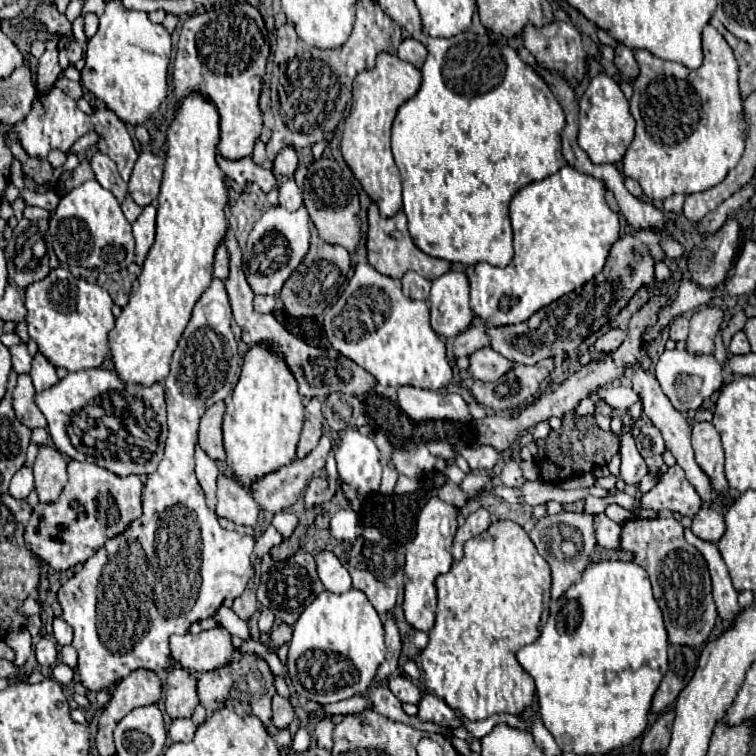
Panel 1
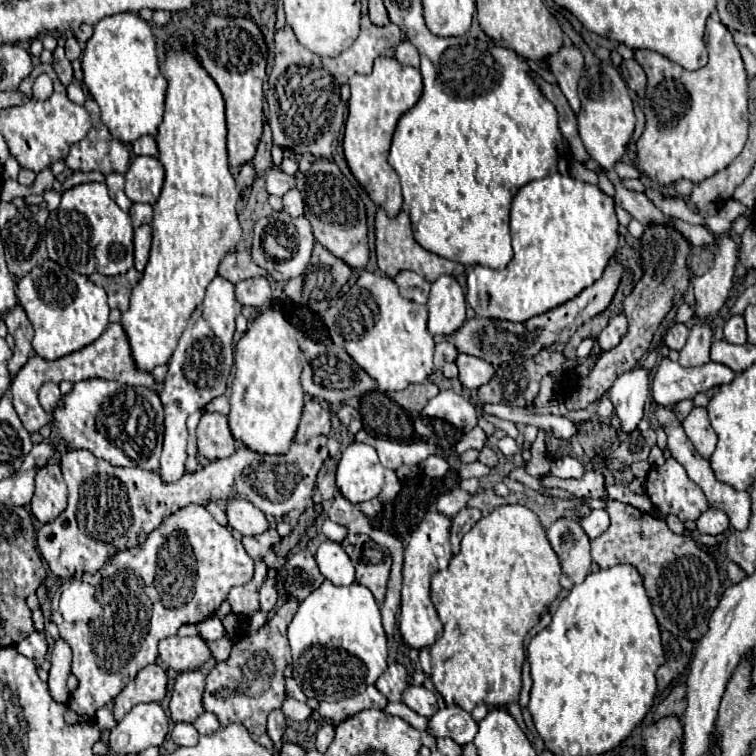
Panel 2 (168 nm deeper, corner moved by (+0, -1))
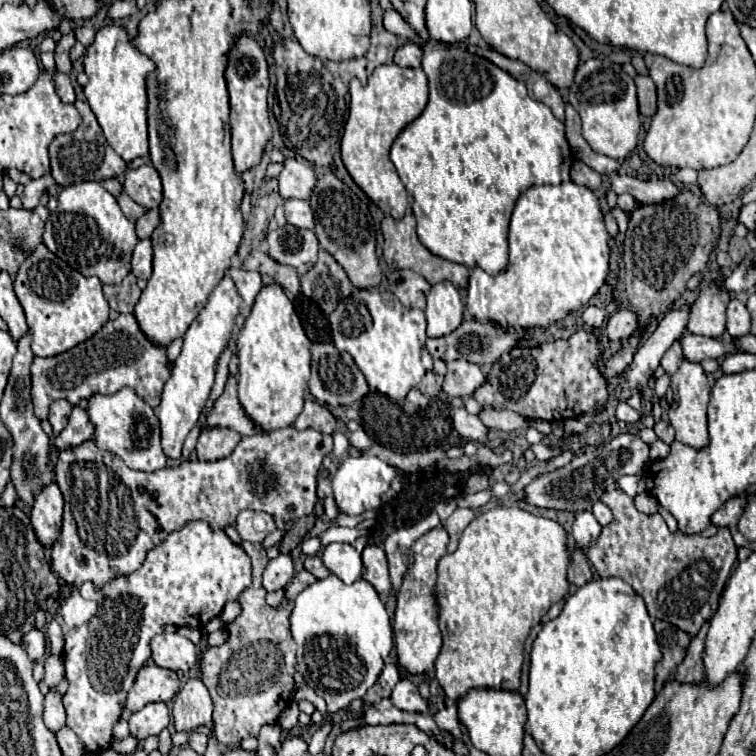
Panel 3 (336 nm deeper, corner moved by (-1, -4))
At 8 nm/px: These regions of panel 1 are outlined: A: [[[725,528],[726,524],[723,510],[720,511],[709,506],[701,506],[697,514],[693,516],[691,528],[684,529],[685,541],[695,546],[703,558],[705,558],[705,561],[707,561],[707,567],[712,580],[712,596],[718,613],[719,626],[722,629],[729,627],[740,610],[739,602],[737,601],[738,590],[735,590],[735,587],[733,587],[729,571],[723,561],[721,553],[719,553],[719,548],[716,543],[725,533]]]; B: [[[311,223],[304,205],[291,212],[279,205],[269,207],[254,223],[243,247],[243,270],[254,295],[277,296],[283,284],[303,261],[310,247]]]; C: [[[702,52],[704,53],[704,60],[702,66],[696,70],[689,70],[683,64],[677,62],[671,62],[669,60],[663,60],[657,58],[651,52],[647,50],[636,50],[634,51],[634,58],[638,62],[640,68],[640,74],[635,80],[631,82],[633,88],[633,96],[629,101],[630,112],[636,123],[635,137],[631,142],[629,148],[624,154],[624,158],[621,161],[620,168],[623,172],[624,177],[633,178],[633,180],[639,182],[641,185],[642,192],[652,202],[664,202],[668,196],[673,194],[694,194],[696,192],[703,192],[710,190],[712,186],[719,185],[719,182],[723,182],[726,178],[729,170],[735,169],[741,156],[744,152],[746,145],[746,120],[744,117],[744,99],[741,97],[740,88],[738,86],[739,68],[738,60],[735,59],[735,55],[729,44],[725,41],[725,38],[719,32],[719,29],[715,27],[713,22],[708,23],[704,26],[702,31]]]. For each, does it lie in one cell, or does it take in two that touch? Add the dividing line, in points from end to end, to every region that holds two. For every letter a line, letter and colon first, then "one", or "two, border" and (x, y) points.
A: two, border (691, 528), (697, 536), (715, 543)
B: one
C: one

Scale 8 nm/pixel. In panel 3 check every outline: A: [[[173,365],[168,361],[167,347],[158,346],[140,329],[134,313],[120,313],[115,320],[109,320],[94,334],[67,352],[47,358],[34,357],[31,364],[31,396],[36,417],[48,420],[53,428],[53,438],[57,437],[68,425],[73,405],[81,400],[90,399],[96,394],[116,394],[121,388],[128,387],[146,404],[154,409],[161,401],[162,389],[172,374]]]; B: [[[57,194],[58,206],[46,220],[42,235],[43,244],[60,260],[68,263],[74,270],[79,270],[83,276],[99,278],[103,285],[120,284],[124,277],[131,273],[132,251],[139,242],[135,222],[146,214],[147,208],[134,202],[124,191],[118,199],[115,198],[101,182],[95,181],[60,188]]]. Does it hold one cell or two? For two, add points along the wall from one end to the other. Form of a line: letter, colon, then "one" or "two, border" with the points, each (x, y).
A: two, border (72, 405), (66, 399), (56, 399), (49, 406), (47, 419)
B: two, border (117, 199), (121, 211), (134, 223)

